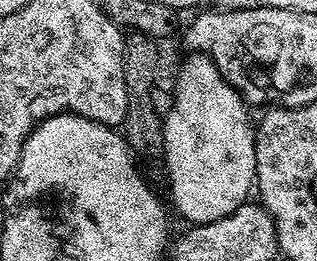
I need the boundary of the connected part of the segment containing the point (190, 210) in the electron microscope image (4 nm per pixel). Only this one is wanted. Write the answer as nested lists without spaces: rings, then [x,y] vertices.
[[[193,52],[182,64],[181,71],[176,71],[173,106],[163,118],[163,167],[169,173],[172,209],[177,209],[186,218],[186,223],[214,222],[234,214],[240,206],[250,201],[249,193],[254,193],[257,178],[255,122],[253,118],[249,119],[248,108],[242,91],[234,83],[228,82],[212,58],[204,53]]]

